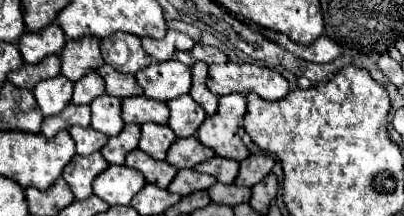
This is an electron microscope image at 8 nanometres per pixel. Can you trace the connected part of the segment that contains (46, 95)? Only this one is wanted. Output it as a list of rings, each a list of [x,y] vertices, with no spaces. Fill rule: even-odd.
[[[55,76],[49,80],[43,80],[35,86],[33,96],[43,112],[43,116],[55,116],[59,114],[73,96],[73,82],[65,76]]]

